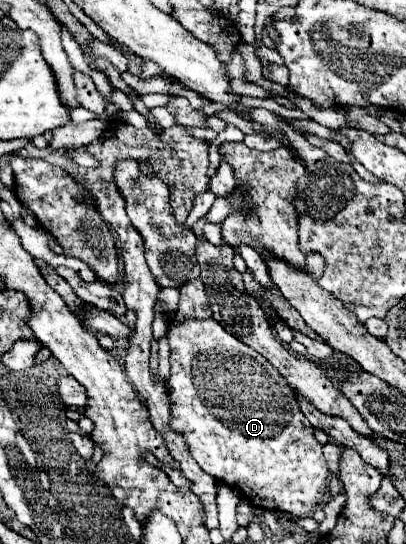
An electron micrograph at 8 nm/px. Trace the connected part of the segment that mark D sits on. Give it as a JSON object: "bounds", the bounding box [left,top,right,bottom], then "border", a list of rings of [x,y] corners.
{"bounds":[166,313,330,517],"border":[[[166,313],[166,321],[170,343],[170,377],[166,389],[172,403],[172,431],[184,435],[190,455],[204,473],[238,489],[252,507],[308,517],[328,493],[330,471],[322,457],[322,445],[314,437],[314,427],[300,411],[286,379],[260,353],[232,337],[212,317],[178,323],[176,313]]]}

